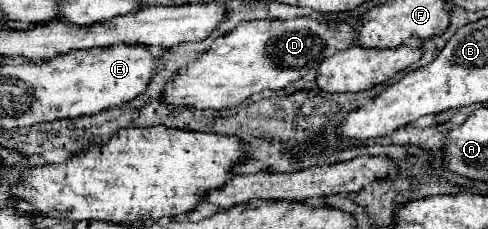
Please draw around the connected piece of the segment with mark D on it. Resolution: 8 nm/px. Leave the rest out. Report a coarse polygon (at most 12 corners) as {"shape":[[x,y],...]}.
{"shape":[[249,21],[165,101],[231,109],[357,43],[349,23]]}

